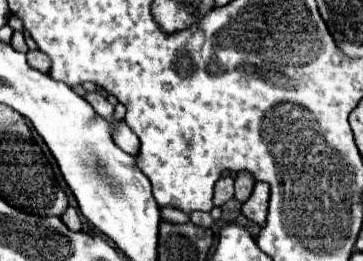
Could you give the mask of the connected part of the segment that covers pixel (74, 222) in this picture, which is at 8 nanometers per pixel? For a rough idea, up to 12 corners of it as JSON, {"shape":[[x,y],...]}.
{"shape":[[73,206],[61,216],[71,230],[81,230],[81,218]]}

